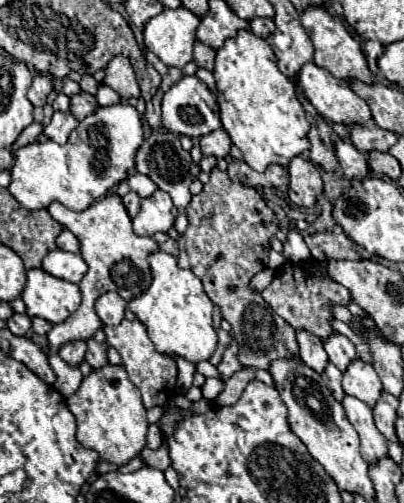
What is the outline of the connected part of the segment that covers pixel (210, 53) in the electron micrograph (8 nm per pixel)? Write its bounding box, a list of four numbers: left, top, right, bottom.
[195,42,215,72]

